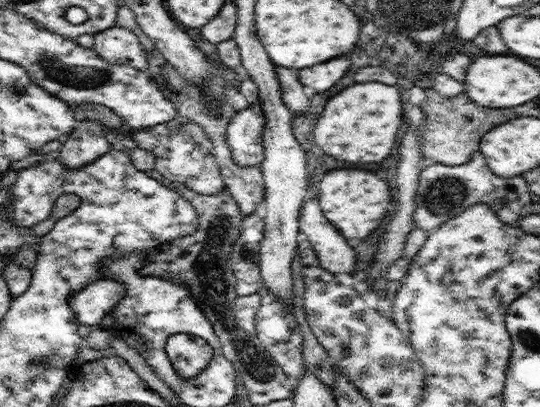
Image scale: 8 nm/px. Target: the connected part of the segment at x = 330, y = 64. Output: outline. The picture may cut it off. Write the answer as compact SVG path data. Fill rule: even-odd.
M340 57L336 61L326 61L320 65L312 65L308 69L300 69L300 81L304 87L312 87L316 91L326 91L334 83L338 83L350 67L348 57Z

